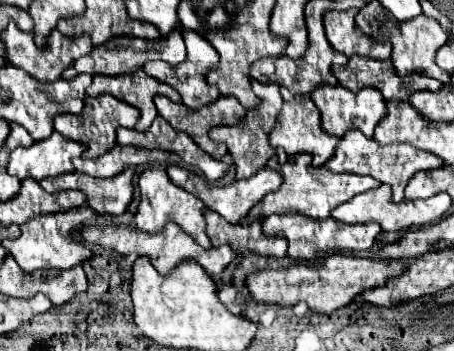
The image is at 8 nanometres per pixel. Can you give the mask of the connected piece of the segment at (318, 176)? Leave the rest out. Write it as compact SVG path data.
M295 155L293 161L287 161L285 165L279 165L275 159L269 161L269 167L277 169L283 175L283 185L279 191L273 191L263 197L261 201L261 215L271 215L271 213L289 213L289 211L299 211L303 215L309 215L313 219L327 219L331 211L349 201L351 197L375 189L381 183L373 177L367 175L351 175L351 173L331 173L327 167L311 167L311 155Z

